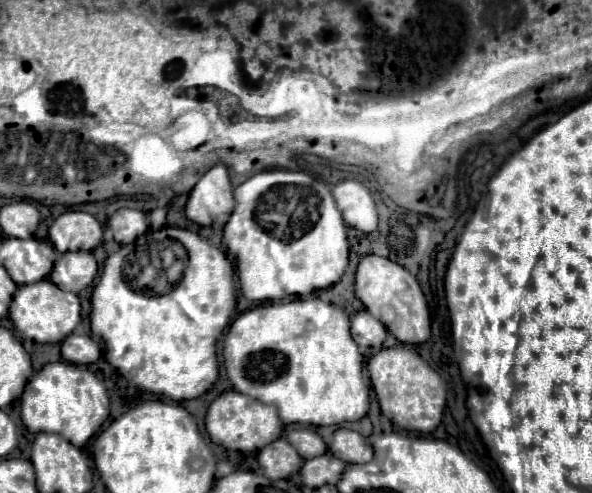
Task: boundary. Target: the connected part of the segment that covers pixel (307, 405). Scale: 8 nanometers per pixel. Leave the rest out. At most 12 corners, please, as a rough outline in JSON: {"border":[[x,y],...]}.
{"border":[[329,289],[243,312],[231,384],[285,424],[369,410],[363,356]]}

